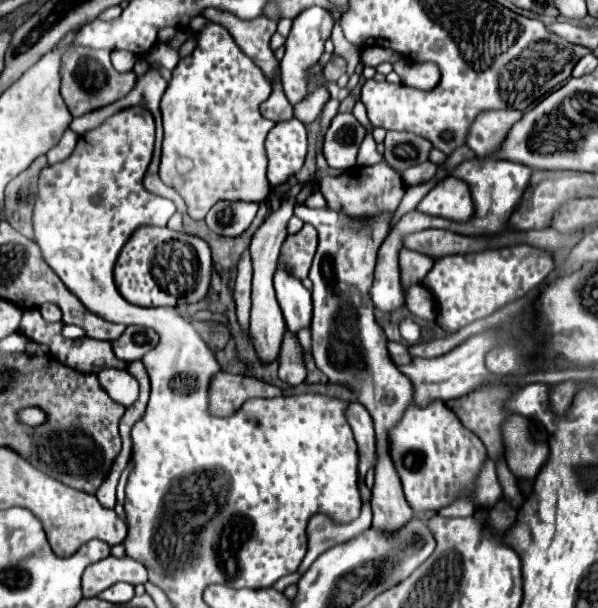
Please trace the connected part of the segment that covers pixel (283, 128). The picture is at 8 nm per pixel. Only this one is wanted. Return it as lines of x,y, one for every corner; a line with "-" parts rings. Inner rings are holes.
298,119
276,123
266,137
268,153
268,181
278,187
288,181
306,157
306,129

